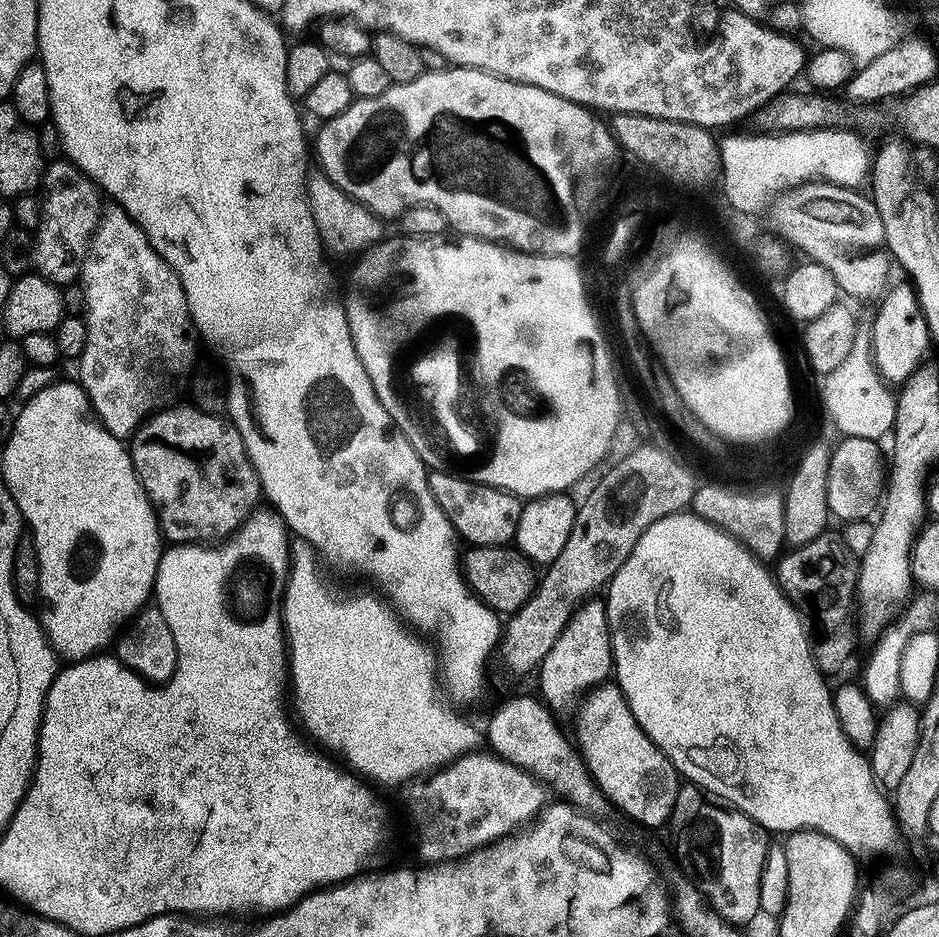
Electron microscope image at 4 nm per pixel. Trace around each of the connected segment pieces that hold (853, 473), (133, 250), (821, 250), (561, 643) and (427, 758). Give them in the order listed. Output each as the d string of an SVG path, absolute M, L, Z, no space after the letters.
M857 436L843 437L840 444L831 449L830 466L827 468L827 506L829 515L833 519L840 519L841 523L868 520L875 513L879 500L884 492L886 474L880 460L880 444L872 439L858 438Z
M100 190L94 196L93 221L81 241L75 284L80 298L78 319L86 329L86 346L78 357L78 383L104 429L112 436L131 437L149 413L161 407L160 399L171 390L172 383L189 371L192 355L196 352L197 337L192 330L176 269L161 254L127 206L112 193Z
M808 180L776 200L777 237L795 251L800 250L809 260L829 267L834 273L837 289L851 299L879 299L890 282L892 262L887 251L882 220L871 197L862 196L857 189L826 180Z
M592 598L580 605L579 610L572 615L562 630L562 634L558 634L558 642L550 646L550 654L546 654L539 666L538 696L553 713L571 713L585 693L605 683L613 675L612 637L608 614L605 605L601 601L599 604L598 601L599 599Z
M293 543L290 567L282 584L282 623L286 641L286 672L290 677L290 708L296 711L298 724L300 719L299 727L309 737L312 735L325 753L339 758L355 775L373 785L403 786L443 768L467 752L479 749L481 733L479 736L475 726L467 724L455 712L457 709L442 691L438 679L438 656L433 645L413 631L387 599L371 596L368 592L356 592L353 596L335 592L316 573L316 560L317 553L309 545Z

